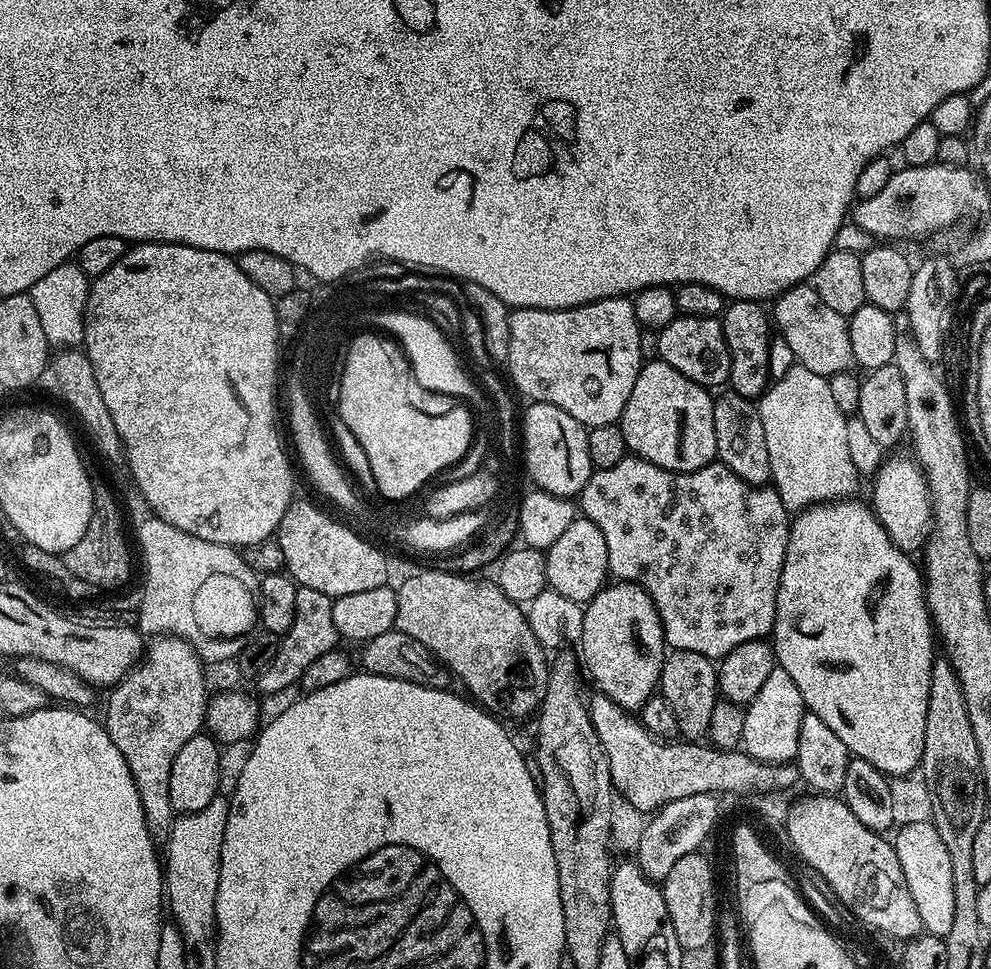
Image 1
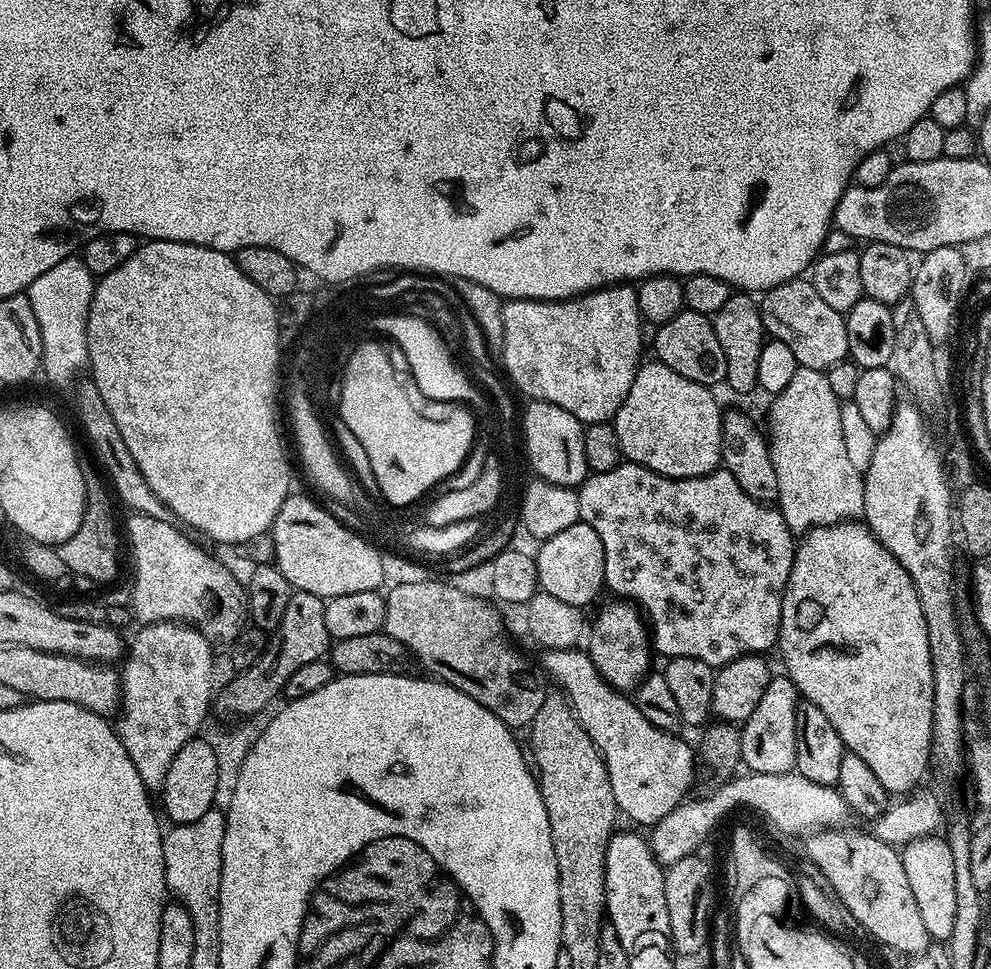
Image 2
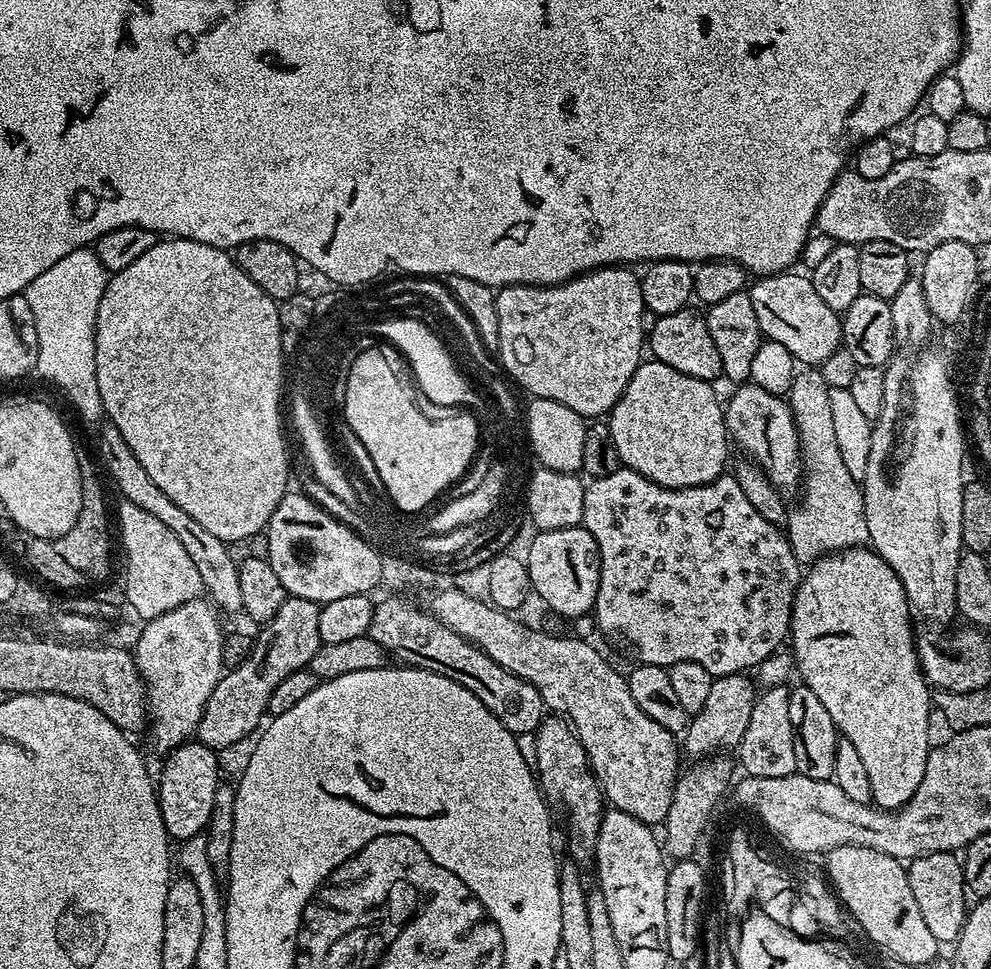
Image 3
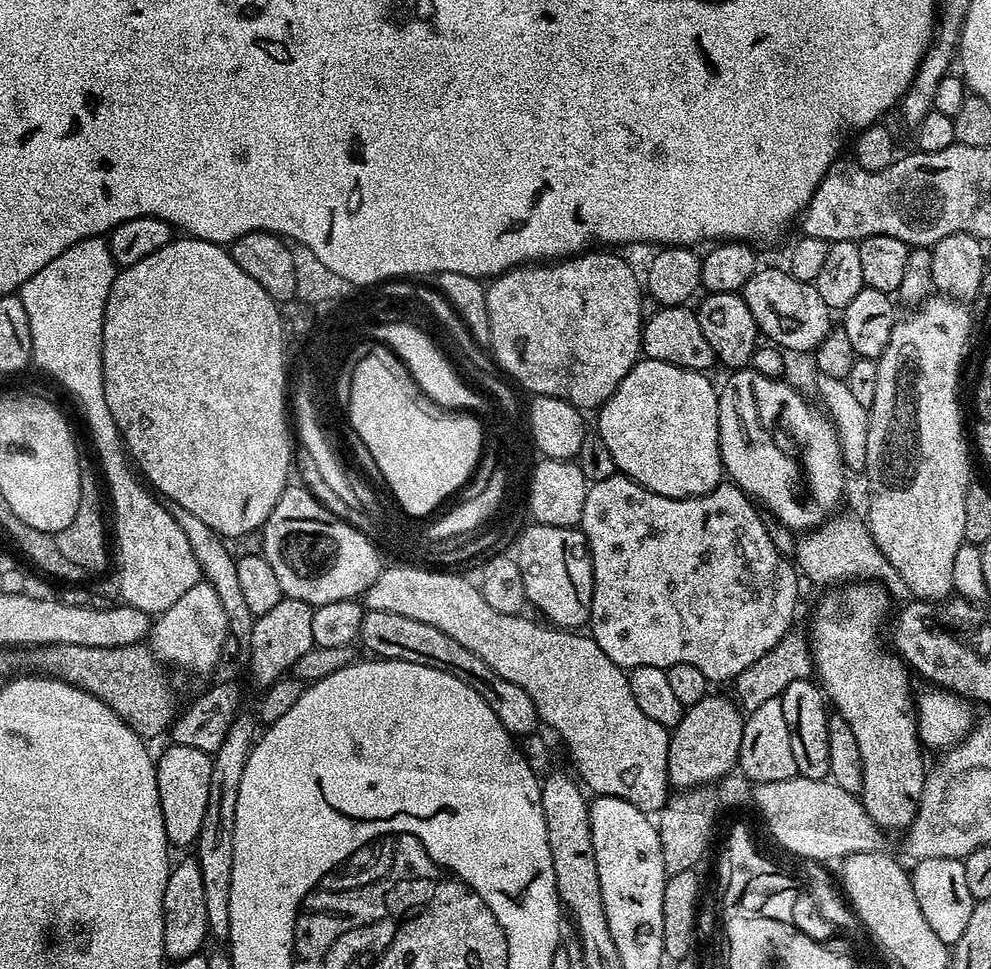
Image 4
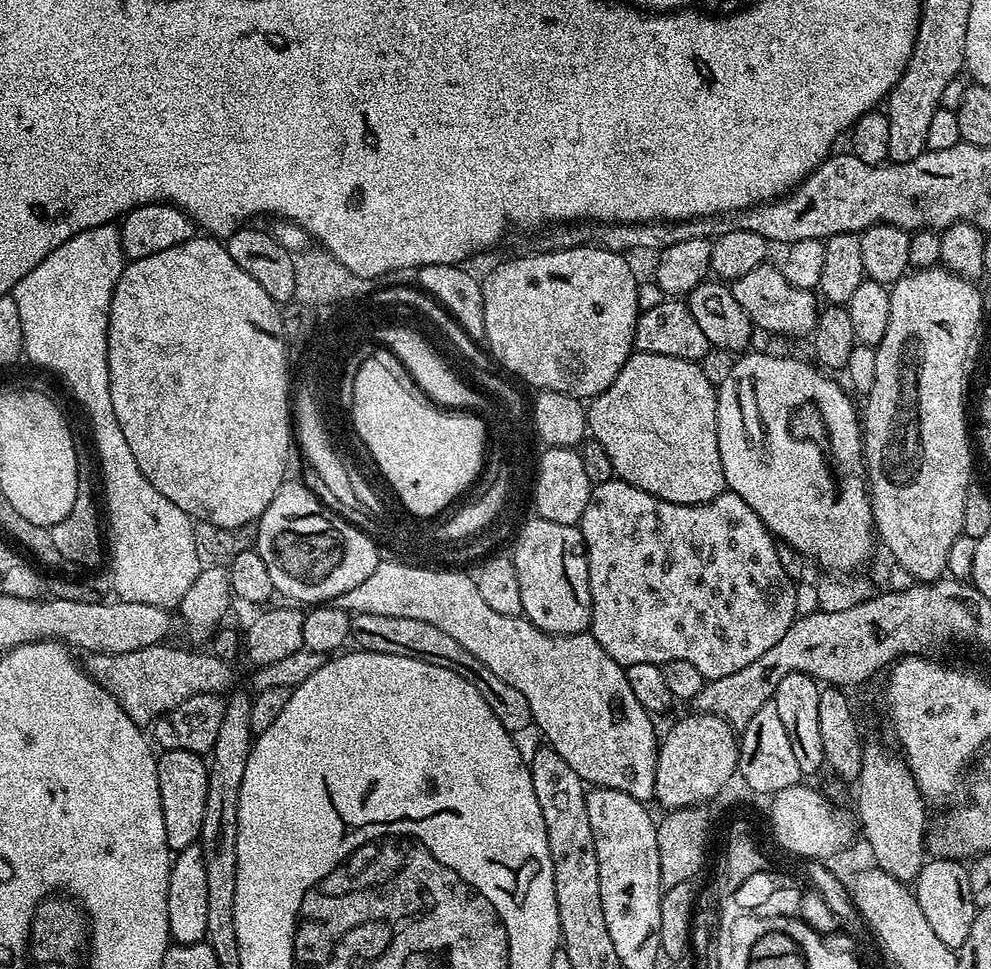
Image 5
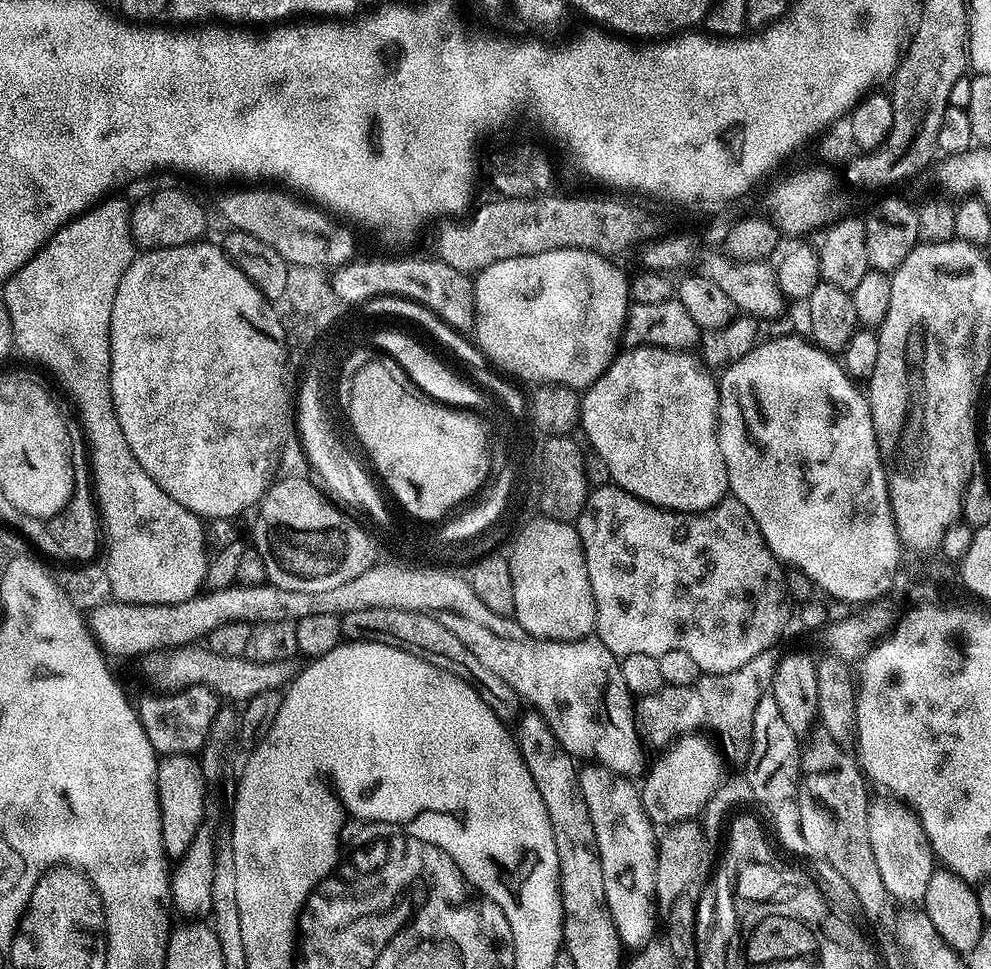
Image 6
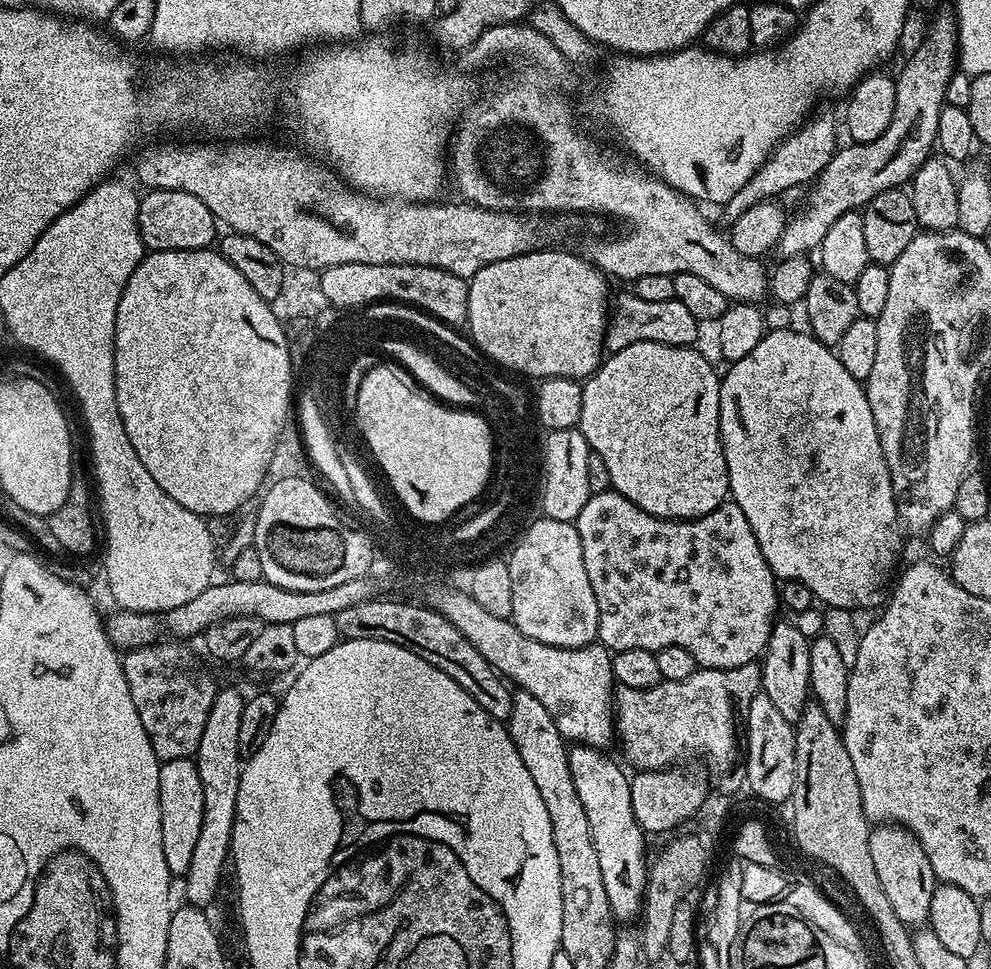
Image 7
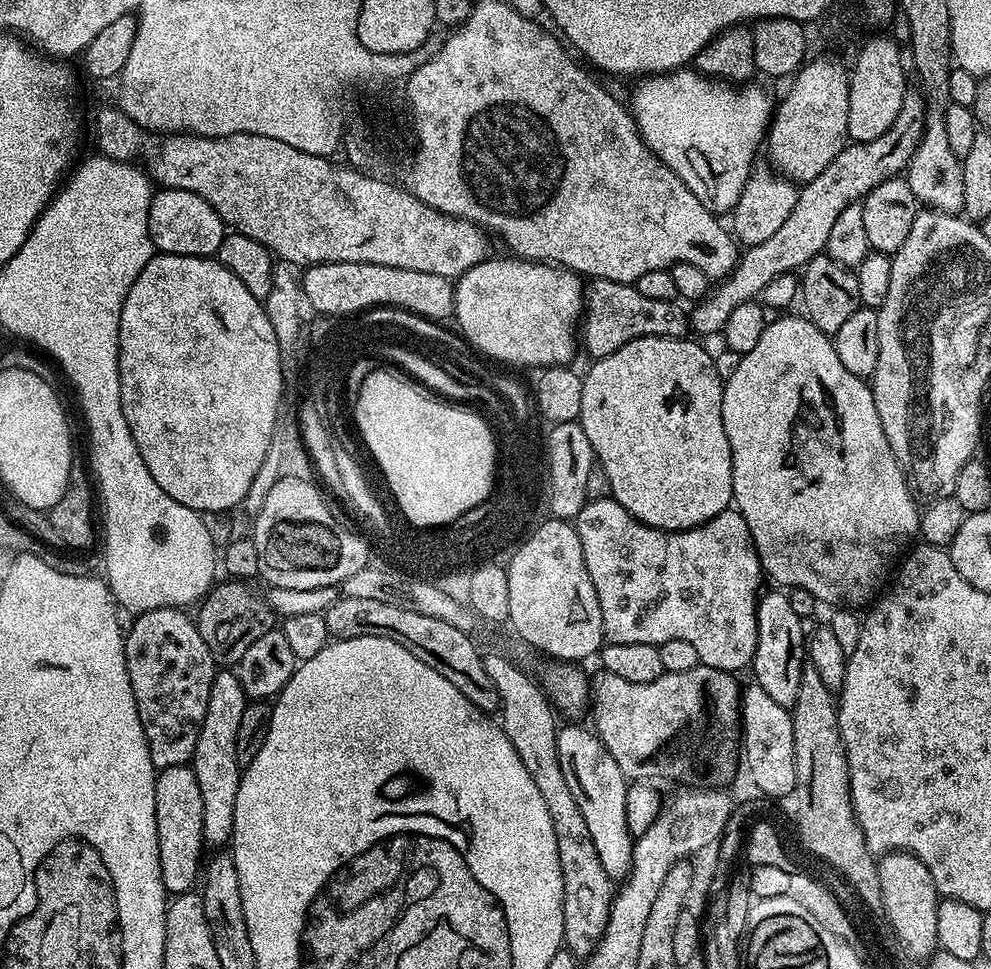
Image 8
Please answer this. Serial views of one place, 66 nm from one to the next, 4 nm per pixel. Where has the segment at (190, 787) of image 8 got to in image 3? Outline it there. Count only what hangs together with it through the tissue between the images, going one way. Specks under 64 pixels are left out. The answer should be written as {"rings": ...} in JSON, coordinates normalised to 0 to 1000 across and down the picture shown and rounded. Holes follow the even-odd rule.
{"rings":[[[187,766],[181,768],[176,775],[164,781],[165,794],[159,797],[159,825],[161,827],[161,839],[163,848],[168,852],[171,864],[175,868],[185,869],[203,862],[209,856],[213,846],[213,838],[216,836],[217,817],[224,810],[224,798],[221,791],[219,773],[209,772],[201,766]]]}

